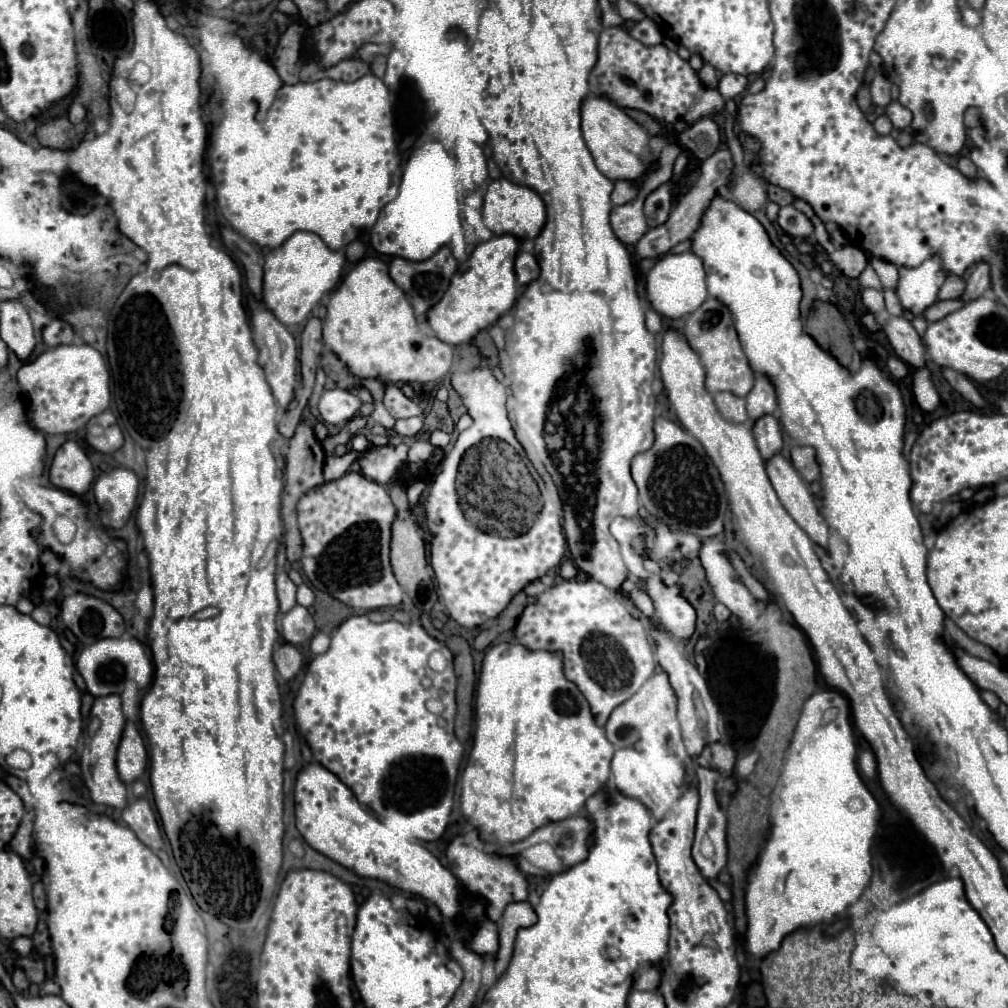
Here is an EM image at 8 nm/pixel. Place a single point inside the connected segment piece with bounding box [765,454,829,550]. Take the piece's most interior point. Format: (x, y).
(790, 488)

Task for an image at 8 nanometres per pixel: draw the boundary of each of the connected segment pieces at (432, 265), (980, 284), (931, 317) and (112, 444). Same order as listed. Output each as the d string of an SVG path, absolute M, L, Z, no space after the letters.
M449 246L439 248L431 258L427 258L423 262L393 258L389 264L389 276L395 280L395 284L399 284L399 288L403 288L403 292L411 300L411 306L415 310L417 320L425 320L425 312L441 300L441 296L445 294L445 290L449 286L451 276L455 274L455 270L457 270L457 258L453 256Z
M979 262L975 266L975 270L971 272L971 276L967 278L967 288L963 292L963 300L969 302L969 300L975 300L983 294L987 294L991 288L991 266L987 262Z
M955 298L955 300L939 300L939 302L935 302L933 306L929 306L923 316L925 316L929 322L935 322L935 320L941 320L943 316L947 316L947 314L959 310L963 304L965 304L965 302L959 300L959 298Z
M103 412L87 422L87 442L99 452L115 452L123 446L123 434L113 412Z

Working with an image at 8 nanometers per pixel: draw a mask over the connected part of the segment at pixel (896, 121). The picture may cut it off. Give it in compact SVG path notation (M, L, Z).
M891 102L885 108L885 112L887 112L889 120L893 122L893 126L899 128L899 130L903 130L903 128L907 128L911 124L911 112L907 108L903 108L899 102Z

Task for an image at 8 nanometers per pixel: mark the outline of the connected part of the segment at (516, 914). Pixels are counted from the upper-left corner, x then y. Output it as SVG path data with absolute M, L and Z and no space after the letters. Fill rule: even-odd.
M515 902L515 904L509 904L505 908L503 918L497 924L497 932L499 932L499 950L495 954L495 974L497 974L497 978L503 976L503 972L507 970L517 930L521 926L535 924L535 920L537 920L537 916L535 916L529 902Z

